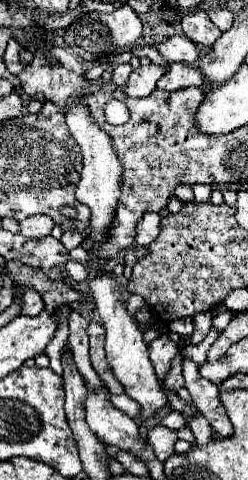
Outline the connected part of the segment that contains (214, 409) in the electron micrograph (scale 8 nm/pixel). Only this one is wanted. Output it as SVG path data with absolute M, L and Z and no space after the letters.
M188 357L182 359L182 375L184 375L186 389L192 397L194 407L208 419L214 433L232 435L232 425L230 425L228 415L220 403L216 385L210 381L204 381L204 377L200 377L198 365Z

